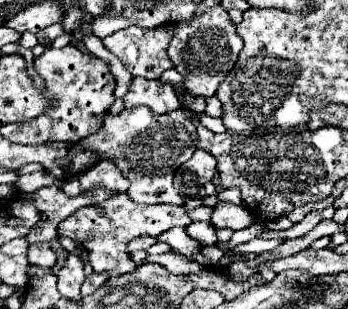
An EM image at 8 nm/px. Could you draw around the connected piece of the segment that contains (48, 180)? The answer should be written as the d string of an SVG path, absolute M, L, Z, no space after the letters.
M34 172L34 174L24 174L16 180L16 188L22 190L22 192L36 192L38 188L42 186L50 186L50 184L58 184L58 186L64 186L64 180L56 180L44 172Z

